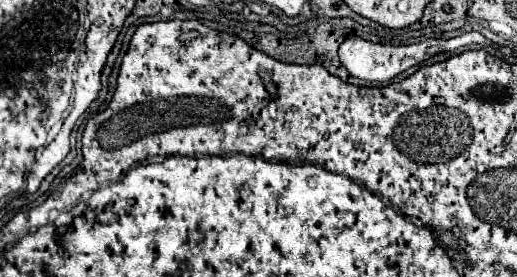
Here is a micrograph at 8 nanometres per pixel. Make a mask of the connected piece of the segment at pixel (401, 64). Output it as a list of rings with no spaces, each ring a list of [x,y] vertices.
[[[349,37],[339,45],[339,61],[349,71],[351,77],[385,83],[385,81],[391,81],[395,75],[407,71],[409,67],[423,63],[425,59],[433,57],[439,51],[441,51],[439,39],[429,39],[429,41],[413,43],[413,45],[383,45],[383,43],[365,41],[361,37]]]

